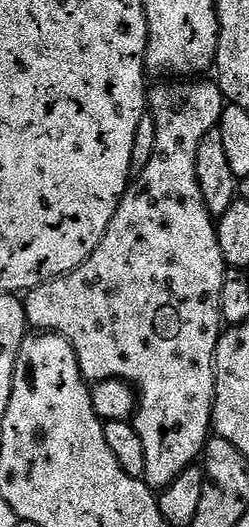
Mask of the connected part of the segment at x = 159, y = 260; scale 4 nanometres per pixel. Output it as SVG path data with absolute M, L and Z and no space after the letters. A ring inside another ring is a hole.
M187 78L177 82L158 82L148 92L148 114L156 122L156 150L152 150L152 159L142 172L131 179L129 188L122 195L120 206L104 234L100 238L100 246L92 250L92 254L76 270L63 276L52 278L31 292L25 293L26 323L31 329L39 333L54 332L58 336L65 336L66 341L78 359L82 371L82 379L87 382L100 380L122 380L130 385L137 395L137 409L133 414L132 423L136 434L140 434L140 442L144 442L144 462L146 475L144 477L149 488L161 490L168 487L184 469L191 467L203 455L206 441L212 435L212 409L214 406L214 355L218 345L218 337L224 331L222 315L220 314L220 286L224 282L227 264L224 254L220 254L220 242L215 217L204 206L204 194L200 194L200 182L196 178L196 150L200 150L200 142L204 142L204 134L217 128L224 97L217 83L210 78Z

